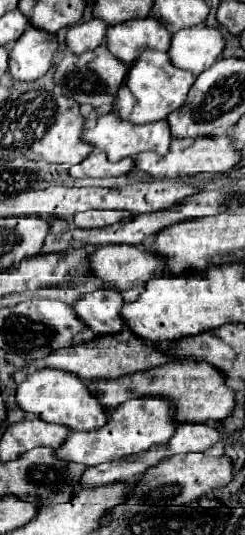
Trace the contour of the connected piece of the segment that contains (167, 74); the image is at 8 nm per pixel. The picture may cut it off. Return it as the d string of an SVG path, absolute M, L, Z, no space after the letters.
M143 51L143 55L139 55L139 59L135 59L131 63L125 81L121 83L121 87L117 91L111 113L129 123L135 121L137 125L167 119L167 115L175 107L179 107L179 103L183 103L193 81L195 81L195 77L189 71L179 71L177 67L173 67L165 53Z

